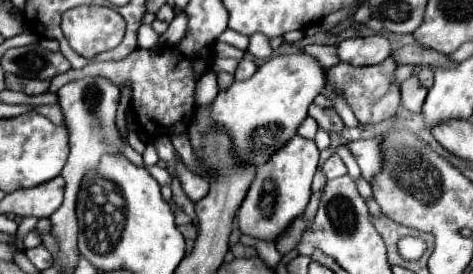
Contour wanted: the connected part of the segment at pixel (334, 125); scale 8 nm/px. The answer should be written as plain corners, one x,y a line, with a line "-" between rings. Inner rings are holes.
310,106
310,110
308,110
308,114
318,122
318,126
322,128
322,130
326,130
328,134
338,134
342,128
344,128
344,124
342,124
342,120
340,120
340,116
336,114
336,110
324,110
324,108
318,108
318,106

